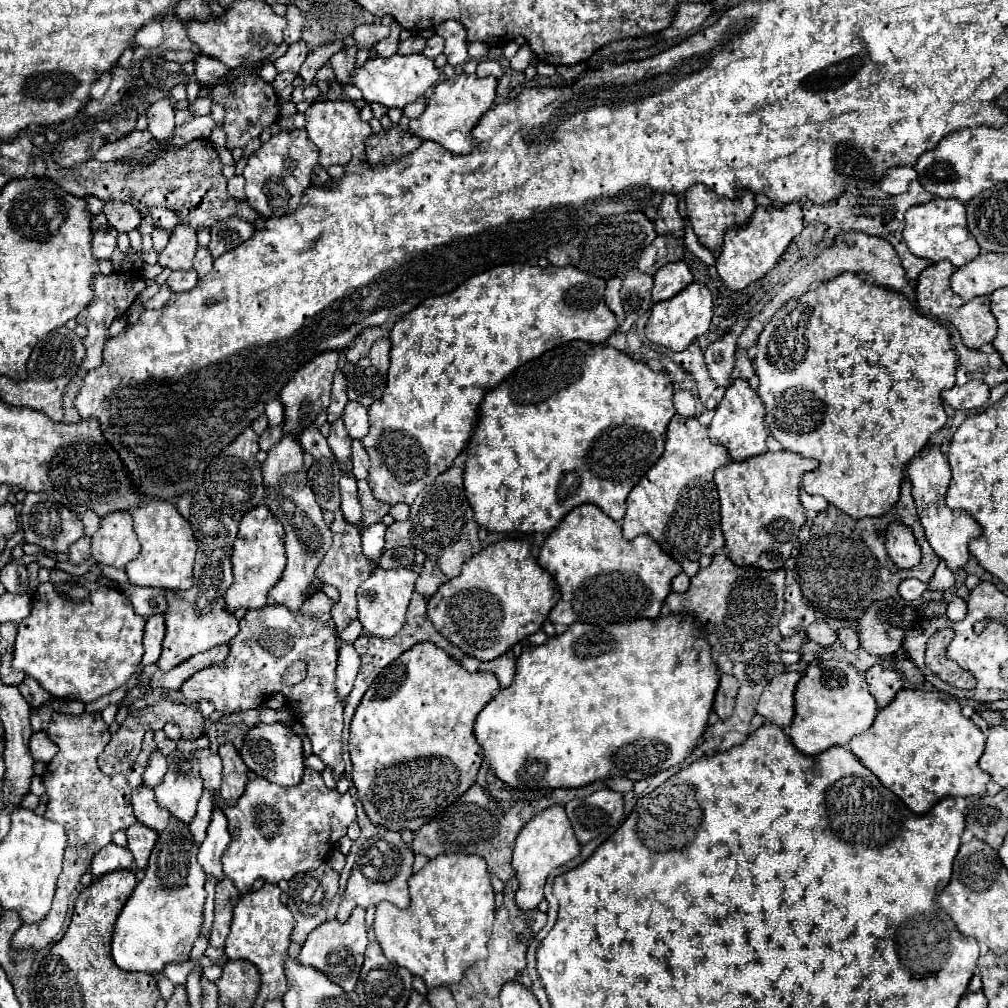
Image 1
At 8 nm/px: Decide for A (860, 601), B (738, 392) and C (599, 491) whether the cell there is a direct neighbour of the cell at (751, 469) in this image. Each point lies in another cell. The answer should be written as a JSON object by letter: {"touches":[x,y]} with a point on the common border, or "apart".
{"A":{"touches":[794,547]},"B":{"touches":[750,457]},"C":"apart"}

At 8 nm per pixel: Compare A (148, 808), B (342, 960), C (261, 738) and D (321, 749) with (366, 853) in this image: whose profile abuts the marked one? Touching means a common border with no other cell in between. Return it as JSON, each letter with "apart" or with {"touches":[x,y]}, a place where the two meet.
{"A":"apart","B":{"touches":[350,914]},"C":"apart","D":"apart"}

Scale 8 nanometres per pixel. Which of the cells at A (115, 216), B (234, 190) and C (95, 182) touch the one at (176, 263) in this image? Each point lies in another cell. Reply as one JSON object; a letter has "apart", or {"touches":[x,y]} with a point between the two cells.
{"A":"apart","B":"apart","C":{"touches":[183,224]}}

